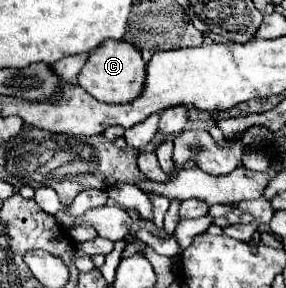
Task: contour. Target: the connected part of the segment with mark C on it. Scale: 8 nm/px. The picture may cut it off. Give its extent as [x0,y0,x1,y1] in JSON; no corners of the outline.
[78,40,146,104]

